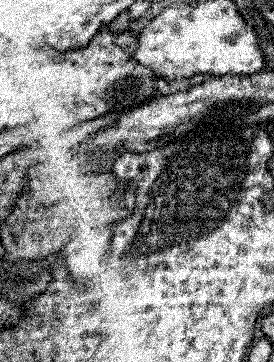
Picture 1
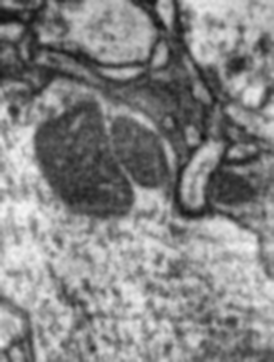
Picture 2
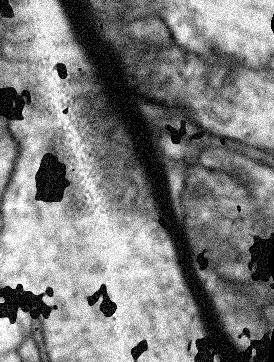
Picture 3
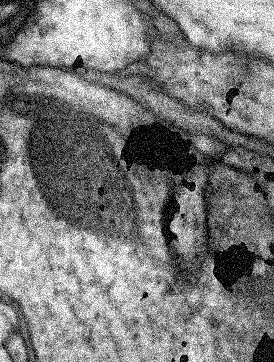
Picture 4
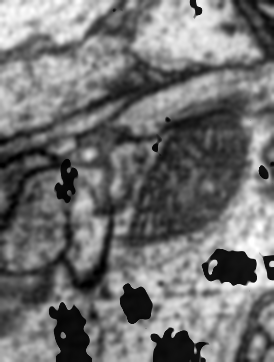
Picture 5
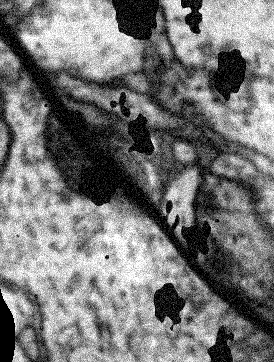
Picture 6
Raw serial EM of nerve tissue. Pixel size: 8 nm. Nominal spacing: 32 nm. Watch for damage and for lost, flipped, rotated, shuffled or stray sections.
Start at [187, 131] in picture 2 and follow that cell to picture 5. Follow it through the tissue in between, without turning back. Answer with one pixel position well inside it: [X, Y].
[59, 149]

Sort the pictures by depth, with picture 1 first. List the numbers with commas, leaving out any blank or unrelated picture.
1, 5, 4, 3, 6, 2

